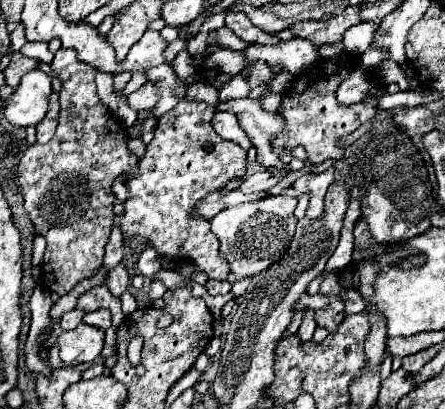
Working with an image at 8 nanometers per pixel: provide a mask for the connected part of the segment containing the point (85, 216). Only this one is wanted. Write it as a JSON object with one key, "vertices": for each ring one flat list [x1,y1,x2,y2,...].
{"vertices":[[60,48,54,54,52,68,62,80,60,124,62,134,48,144,32,144,20,164,18,182,22,186,24,206,36,228,48,242,42,276,50,292,68,294,76,282,92,276,104,258,104,246,114,226,112,184,118,176,126,180,138,174,138,156,128,150,128,132,122,122,102,104,96,94,96,68,80,62,74,50]]}

